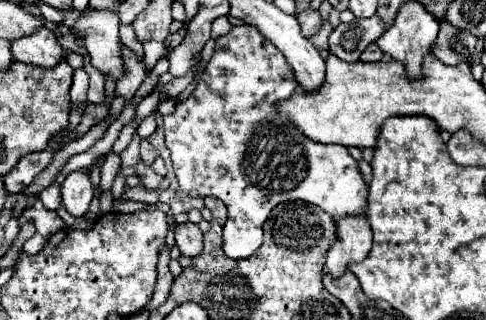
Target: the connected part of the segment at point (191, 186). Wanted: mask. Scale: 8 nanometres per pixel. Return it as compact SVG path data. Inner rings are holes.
M238 25L238 27L232 27L228 35L224 37L218 37L216 39L216 49L214 49L214 55L210 57L210 61L206 63L204 67L204 73L202 77L198 79L194 91L190 93L190 97L186 101L180 101L176 105L176 111L168 117L164 117L164 133L166 133L166 147L170 149L170 155L172 155L172 163L174 163L174 171L178 175L178 183L180 183L180 189L184 193L188 193L190 197L216 197L220 199L226 207L228 207L228 221L224 225L224 253L232 259L244 259L244 257L250 257L260 245L262 245L262 225L266 223L266 219L270 217L270 211L282 203L282 201L296 201L296 199L302 199L306 203L314 203L318 207L322 207L326 213L330 213L330 217L334 221L338 221L340 217L346 217L346 215L360 215L364 213L366 209L366 197L368 197L368 185L364 183L364 177L360 175L358 171L358 163L350 157L348 149L344 145L324 145L324 143L314 143L312 139L308 139L304 133L300 133L290 119L284 117L284 113L280 113L276 109L276 103L282 101L282 99L290 99L292 93L296 91L298 83L294 79L294 71L290 69L288 61L284 59L282 53L278 53L278 49L272 45L272 41L266 41L266 37L262 37L262 33L250 25Z

